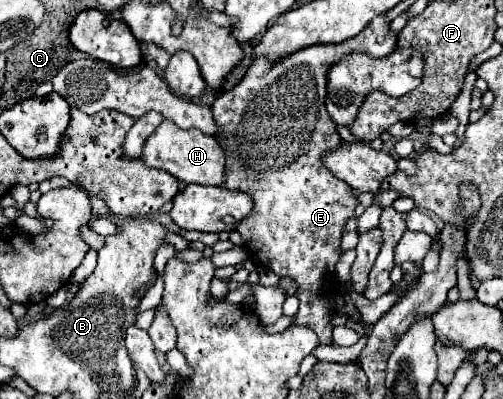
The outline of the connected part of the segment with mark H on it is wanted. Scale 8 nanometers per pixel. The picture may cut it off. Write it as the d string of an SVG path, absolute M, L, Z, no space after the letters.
M164 121L144 143L140 161L148 167L168 171L178 181L198 185L222 185L224 181L224 153L214 135L204 135L198 129L180 129L172 121Z

